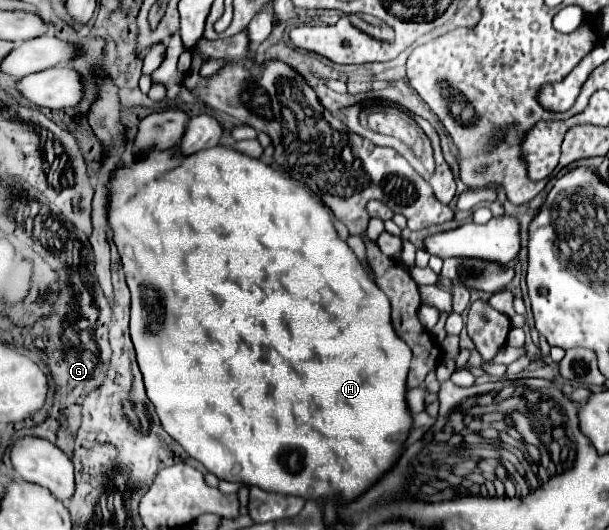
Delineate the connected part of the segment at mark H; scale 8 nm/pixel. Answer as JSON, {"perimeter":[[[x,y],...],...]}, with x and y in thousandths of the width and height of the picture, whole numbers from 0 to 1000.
{"perimeter":[[[355,275],[345,283],[332,283],[325,291],[312,291],[302,294],[292,279],[279,279],[279,283],[250,283],[246,291],[233,294],[233,298],[220,298],[213,291],[213,283],[207,283],[197,298],[194,317],[184,325],[181,332],[181,347],[177,347],[177,426],[184,434],[184,453],[194,468],[197,491],[200,491],[200,506],[207,517],[207,532],[210,543],[217,551],[217,596],[213,596],[213,634],[217,634],[217,649],[223,657],[223,675],[227,675],[227,691],[233,698],[236,709],[236,725],[240,725],[240,743],[246,751],[246,758],[256,766],[256,777],[263,785],[263,796],[269,804],[269,811],[302,842],[302,849],[328,868],[348,894],[355,894],[361,906],[378,906],[378,909],[401,909],[411,917],[427,917],[433,925],[443,928],[463,928],[463,932],[483,932],[483,936],[499,936],[502,943],[519,943],[522,936],[548,936],[548,932],[562,932],[568,943],[581,943],[585,936],[591,936],[601,917],[608,917],[614,906],[621,906],[621,898],[627,898],[637,883],[644,883],[644,875],[650,872],[650,864],[660,853],[660,838],[670,823],[677,789],[670,781],[667,770],[667,706],[673,694],[673,675],[677,664],[673,657],[650,634],[644,608],[640,608],[640,570],[634,562],[634,555],[627,555],[627,547],[621,540],[614,540],[611,525],[604,521],[604,513],[598,509],[594,494],[585,487],[585,479],[571,468],[568,457],[558,453],[558,445],[548,434],[545,423],[545,404],[542,392],[532,389],[525,381],[525,374],[519,366],[509,366],[506,351],[496,351],[496,343],[483,343],[483,336],[466,332],[463,325],[450,321],[447,313],[433,309],[430,302],[411,298],[391,283],[378,283],[368,275]]]}

